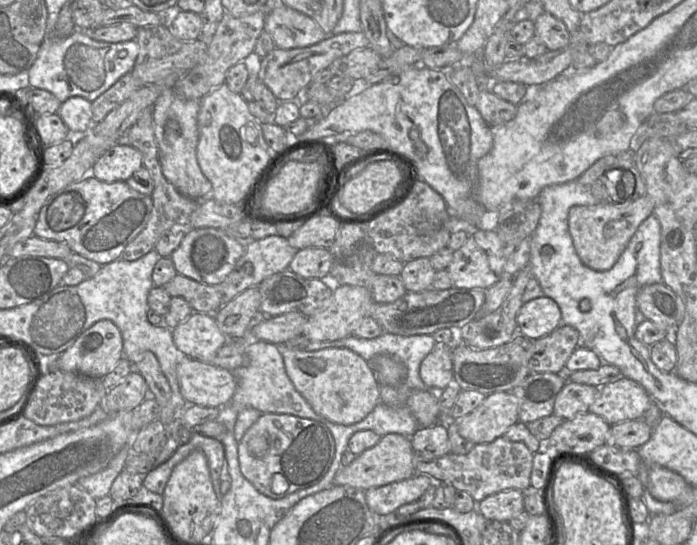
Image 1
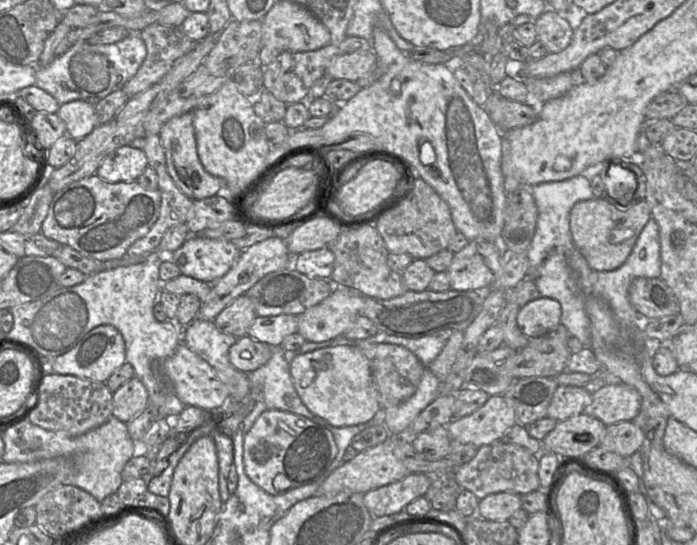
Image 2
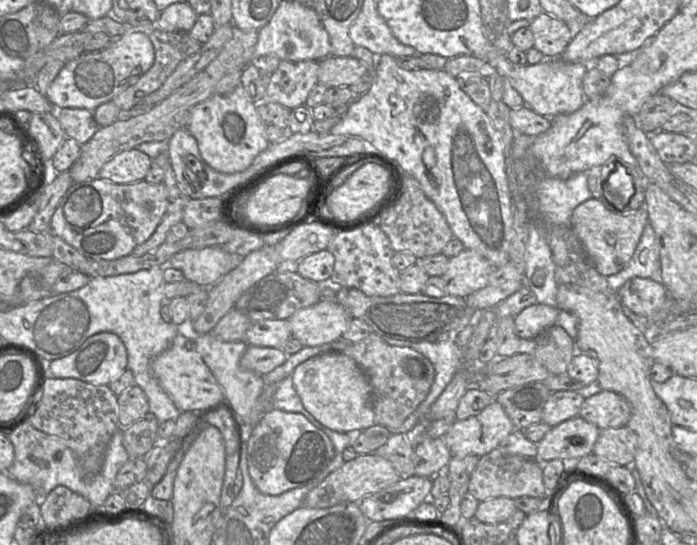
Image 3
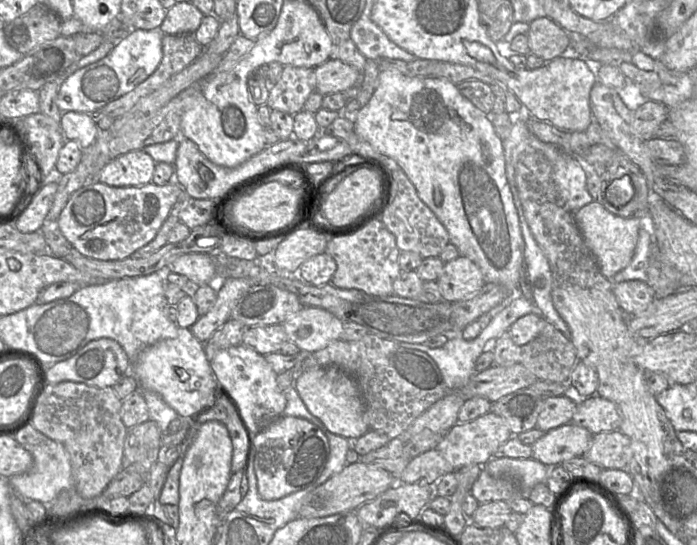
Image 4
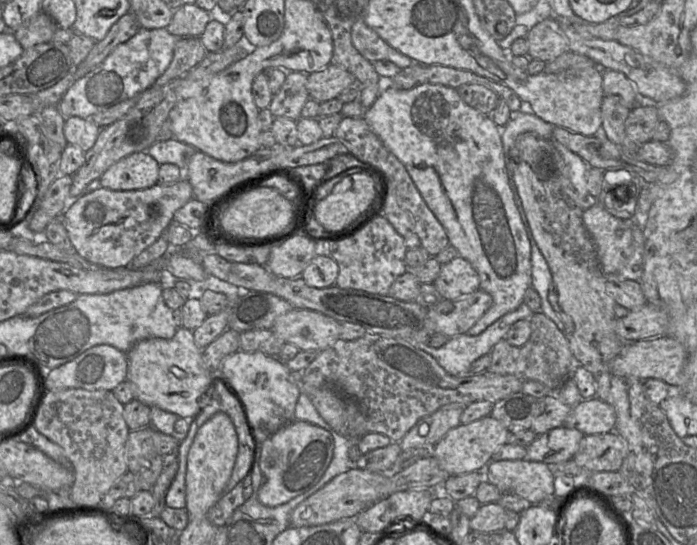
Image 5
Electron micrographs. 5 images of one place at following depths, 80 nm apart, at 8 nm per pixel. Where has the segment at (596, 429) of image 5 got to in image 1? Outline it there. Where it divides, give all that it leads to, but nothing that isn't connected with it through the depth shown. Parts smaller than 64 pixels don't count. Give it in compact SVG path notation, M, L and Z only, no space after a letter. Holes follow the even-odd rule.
M626 377L609 382L600 388L589 411L610 425L641 419L650 404L650 396L637 382Z

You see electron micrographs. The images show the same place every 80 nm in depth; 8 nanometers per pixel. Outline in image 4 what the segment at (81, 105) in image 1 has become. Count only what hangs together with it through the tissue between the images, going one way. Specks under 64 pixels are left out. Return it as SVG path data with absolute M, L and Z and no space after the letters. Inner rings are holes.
M62 112L60 126L65 139L76 141L83 150L91 147L99 136L95 117L87 113Z

